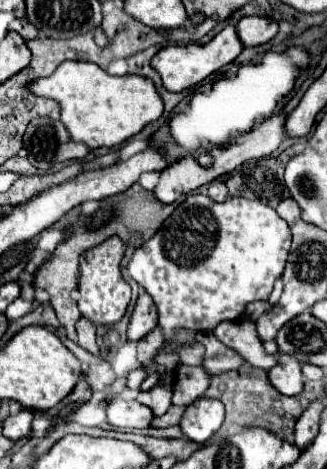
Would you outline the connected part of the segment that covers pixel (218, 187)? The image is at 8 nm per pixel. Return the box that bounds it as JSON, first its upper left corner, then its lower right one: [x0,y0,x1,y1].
[209,179,229,203]

